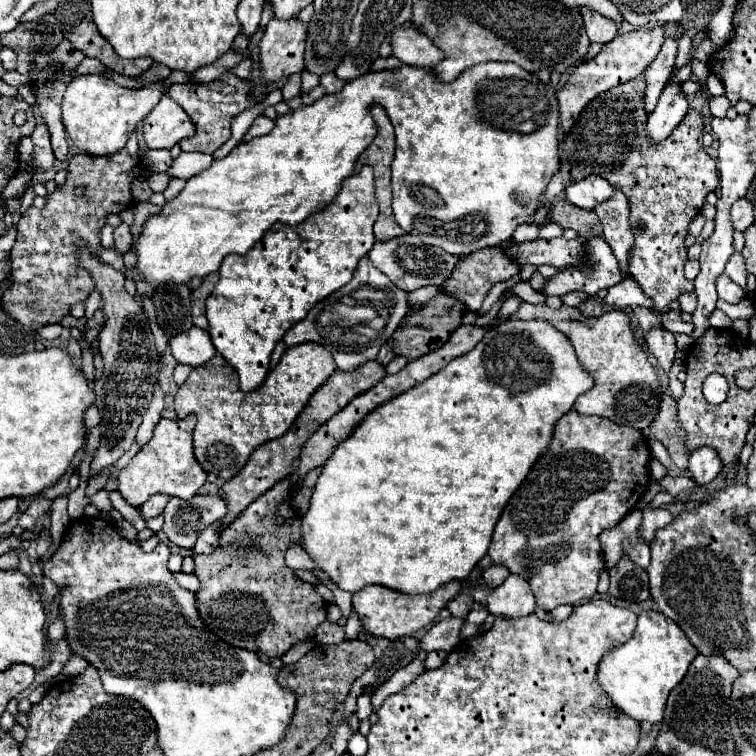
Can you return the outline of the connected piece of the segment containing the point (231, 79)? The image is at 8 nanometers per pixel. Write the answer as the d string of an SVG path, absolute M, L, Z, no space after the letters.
M226 72L224 76L220 76L218 80L208 82L208 84L172 84L170 96L184 108L184 112L190 116L190 120L196 126L194 136L184 138L180 142L180 148L186 152L198 150L198 152L206 152L206 154L216 152L230 138L230 134L228 134L230 120L236 114L240 114L256 104L254 96L252 96L252 84L248 80L238 78L232 72Z

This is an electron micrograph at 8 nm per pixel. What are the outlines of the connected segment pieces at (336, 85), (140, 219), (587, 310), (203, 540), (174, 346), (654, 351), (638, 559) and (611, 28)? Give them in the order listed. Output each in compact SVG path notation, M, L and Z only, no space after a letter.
M324 74L322 80L320 80L320 84L324 86L326 94L336 94L336 92L340 92L344 88L346 82L340 80L340 78L336 78L336 74Z
M137 202L138 204L135 206L135 215L134 215L134 223L130 227L133 241L136 240L138 234L142 232L142 226L144 226L144 222L146 222L146 218L150 216L150 214L158 214L160 212L161 207L153 205L149 202Z
M590 298L584 306L580 306L580 312L584 316L598 316L598 314L602 314L602 304L598 298Z
M214 522L212 526L208 526L196 540L194 544L194 554L210 554L220 540L220 522Z
M192 326L188 332L174 336L170 340L170 350L180 364L190 364L190 366L200 366L216 354L216 348L206 330L196 326Z
M664 328L650 330L646 334L646 346L648 346L648 352L654 356L658 368L664 370L664 374L670 374L672 360L674 360L674 354L676 354L674 334L664 330Z
M632 510L614 530L602 530L600 544L608 556L608 566L612 568L622 554L628 554L638 566L648 568L650 546L638 538L638 526L642 522L642 510Z
M584 6L584 10L580 10L582 14L582 20L584 20L584 28L586 28L586 34L590 38L590 42L600 42L600 44L606 44L610 40L616 38L618 34L618 28L612 20L604 18L602 14L590 10Z

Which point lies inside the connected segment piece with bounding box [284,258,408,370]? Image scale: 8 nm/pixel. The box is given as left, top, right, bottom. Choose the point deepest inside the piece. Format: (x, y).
(353, 335)

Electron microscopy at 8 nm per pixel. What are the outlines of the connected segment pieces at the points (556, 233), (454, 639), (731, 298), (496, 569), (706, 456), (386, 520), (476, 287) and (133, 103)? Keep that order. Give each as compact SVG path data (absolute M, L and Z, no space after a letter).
M548 223L539 230L539 238L551 239L561 237L563 234L563 228L554 223Z
M446 618L446 620L440 620L420 640L418 652L432 652L432 650L450 652L458 644L458 640L460 640L462 626L464 626L464 618Z
M722 274L718 280L716 280L716 290L718 290L718 296L730 304L738 304L742 298L744 298L744 292L738 284L734 284L726 274Z
M492 564L490 568L486 568L484 570L484 582L488 584L488 586L492 586L492 588L496 588L496 586L500 586L506 578L508 578L508 570L504 570L504 566L496 566L496 564Z
M704 446L704 448L698 448L690 454L690 464L688 464L688 472L690 472L690 478L702 486L702 484L708 484L712 482L718 472L722 470L722 462L716 454L716 450Z
M508 320L502 322L502 326L490 328L484 334L484 340L478 342L470 352L454 358L448 366L444 366L436 376L430 376L422 384L416 384L414 388L406 390L404 394L398 394L390 398L388 402L380 404L378 410L368 412L364 420L352 430L352 434L344 440L340 438L322 466L322 474L316 480L312 488L312 498L310 498L310 508L308 512L300 518L300 528L302 528L302 548L308 552L308 556L318 564L320 570L324 570L334 584L338 584L346 592L360 592L368 584L382 584L394 590L404 590L406 594L424 594L432 592L450 580L464 580L472 566L476 566L490 544L492 530L510 500L510 496L516 492L520 482L526 478L530 466L536 462L540 452L546 450L550 438L552 438L552 428L558 418L562 418L568 410L572 410L574 400L584 394L588 388L592 388L592 378L582 370L576 352L570 344L570 340L556 330L550 322L546 320Z
M494 246L494 248L484 248L484 250L478 250L470 256L464 256L458 260L452 276L448 278L448 282L444 282L442 290L448 292L448 294L456 294L458 300L462 300L470 310L478 310L482 306L482 300L484 296L488 294L488 290L496 284L496 282L504 282L504 280L510 280L520 268L504 254L504 248L500 246Z
M78 76L66 88L62 102L62 122L64 128L80 152L86 154L112 154L124 148L130 134L136 130L138 122L146 118L146 114L160 100L160 84L152 84L150 88L122 88L104 76Z

